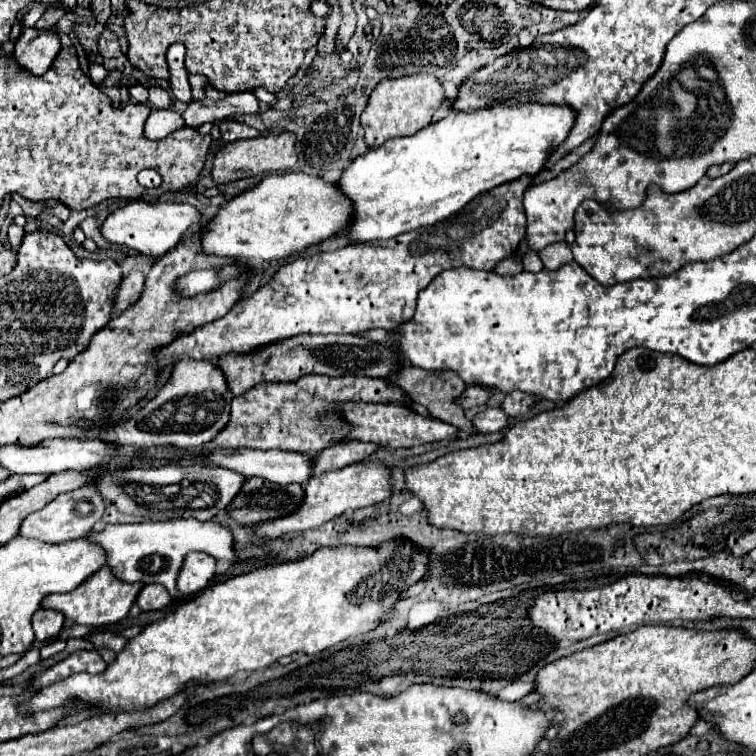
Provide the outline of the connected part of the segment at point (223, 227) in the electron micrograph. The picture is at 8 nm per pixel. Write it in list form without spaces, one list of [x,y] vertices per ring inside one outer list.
[[[306,173],[266,175],[256,187],[230,199],[204,223],[200,247],[202,253],[218,257],[246,261],[282,259],[338,235],[348,219],[350,201],[338,193],[334,183],[326,183],[324,179]]]

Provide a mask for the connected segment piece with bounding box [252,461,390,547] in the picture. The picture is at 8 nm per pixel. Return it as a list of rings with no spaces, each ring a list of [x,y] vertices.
[[[368,461],[368,465],[366,463],[354,463],[354,465],[348,465],[348,467],[338,469],[338,471],[326,471],[318,477],[310,477],[310,481],[304,485],[302,505],[298,505],[298,509],[294,509],[294,513],[290,513],[290,517],[280,517],[274,521],[254,525],[252,545],[262,547],[268,541],[274,541],[286,533],[316,529],[322,523],[330,521],[330,519],[334,519],[346,511],[376,505],[376,503],[384,501],[386,497],[390,497],[390,469],[384,467],[382,463]]]

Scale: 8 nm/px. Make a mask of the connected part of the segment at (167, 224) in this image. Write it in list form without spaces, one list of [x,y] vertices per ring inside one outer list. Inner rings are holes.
[[[130,201],[116,211],[112,211],[102,227],[100,233],[106,241],[130,247],[142,255],[164,255],[174,249],[182,237],[182,233],[200,221],[200,213],[196,207],[188,203],[146,203],[146,201]]]

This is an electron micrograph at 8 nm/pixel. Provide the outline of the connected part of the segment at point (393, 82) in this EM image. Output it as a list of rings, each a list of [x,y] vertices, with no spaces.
[[[416,73],[410,77],[380,81],[370,93],[368,105],[362,113],[362,127],[366,131],[364,139],[368,147],[380,147],[392,137],[414,135],[416,131],[424,129],[426,125],[430,125],[434,111],[440,109],[444,99],[446,95],[442,83],[430,73]]]

